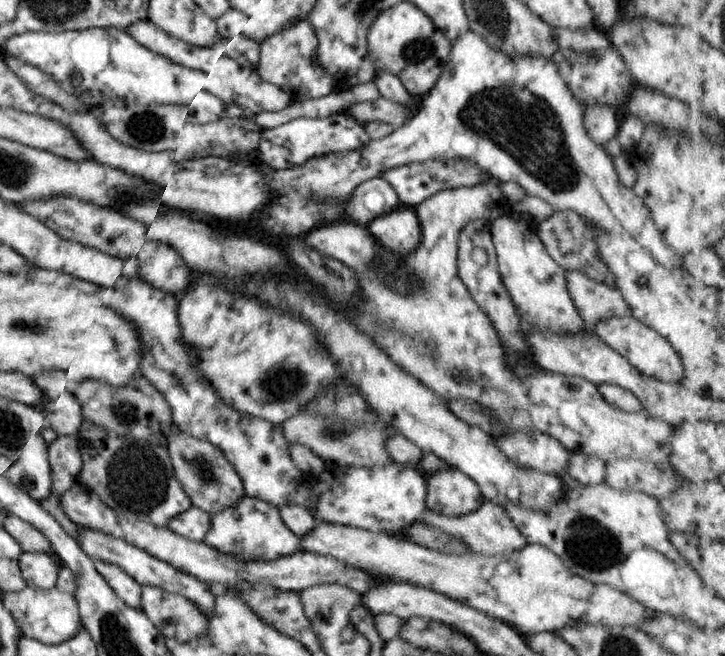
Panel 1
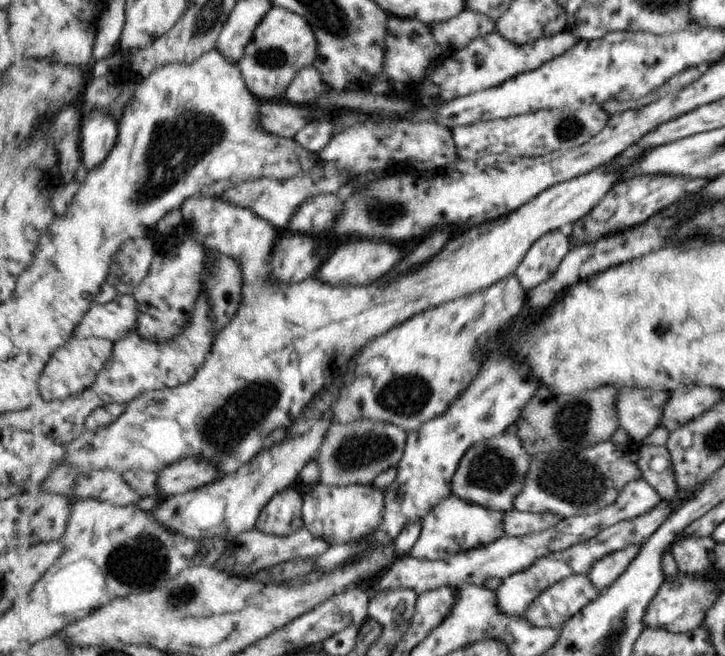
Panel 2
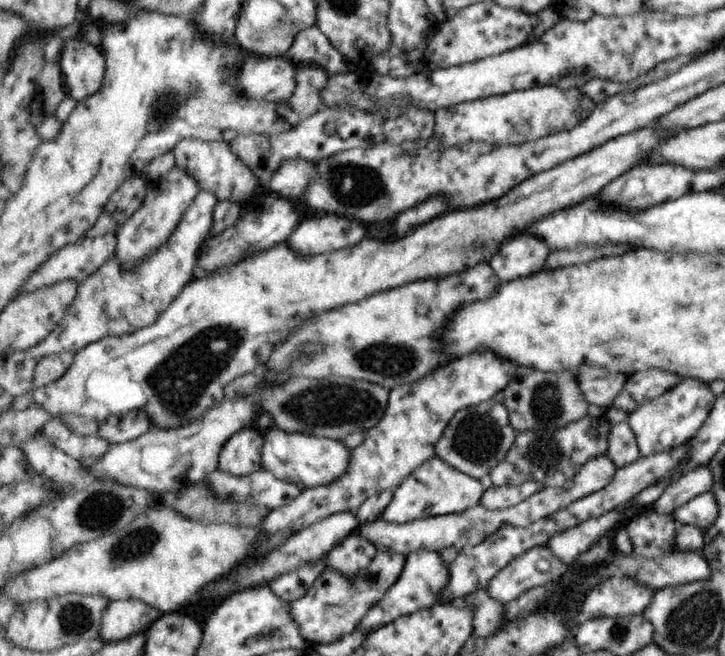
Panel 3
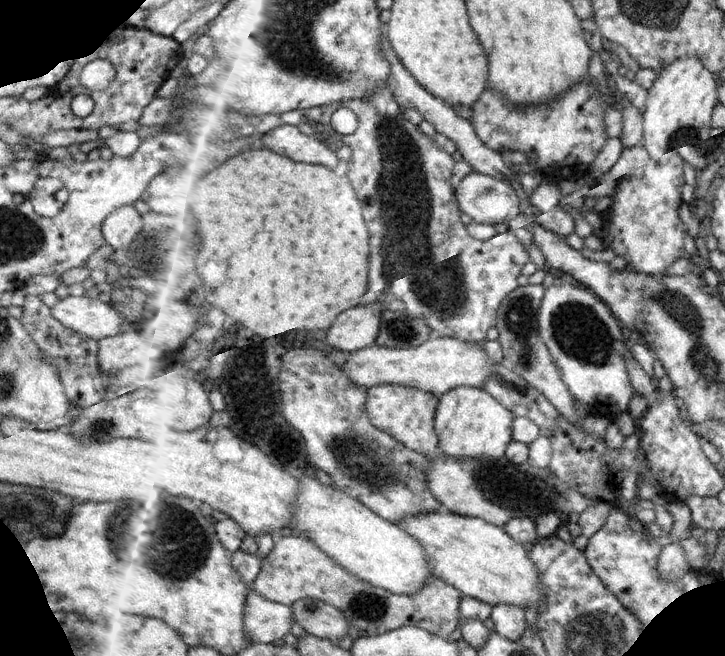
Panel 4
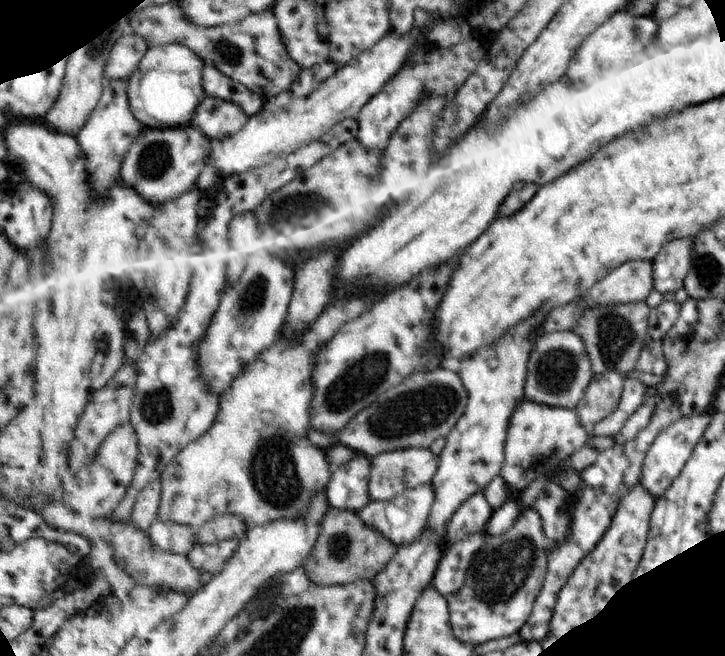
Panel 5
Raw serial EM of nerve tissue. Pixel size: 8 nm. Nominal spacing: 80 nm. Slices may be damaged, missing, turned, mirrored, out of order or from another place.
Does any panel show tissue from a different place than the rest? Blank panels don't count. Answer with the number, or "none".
4

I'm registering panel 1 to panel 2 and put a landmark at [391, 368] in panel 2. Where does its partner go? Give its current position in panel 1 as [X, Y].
[311, 355]

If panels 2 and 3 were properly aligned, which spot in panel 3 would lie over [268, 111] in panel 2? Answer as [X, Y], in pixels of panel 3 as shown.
[267, 72]

